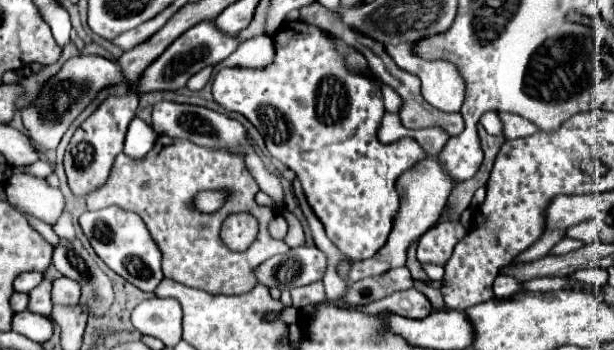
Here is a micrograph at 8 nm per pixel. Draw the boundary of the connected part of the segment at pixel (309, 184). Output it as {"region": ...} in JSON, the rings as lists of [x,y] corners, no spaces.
{"region":[[[290,21],[284,23],[276,33],[274,45],[276,61],[262,71],[218,71],[212,83],[212,97],[226,111],[242,113],[264,137],[268,153],[296,173],[302,183],[306,201],[322,221],[328,239],[354,261],[370,259],[388,241],[392,221],[400,207],[396,179],[426,159],[426,151],[414,139],[400,139],[390,145],[378,143],[376,129],[384,113],[380,87],[364,75],[350,73],[324,31],[302,21]]]}

